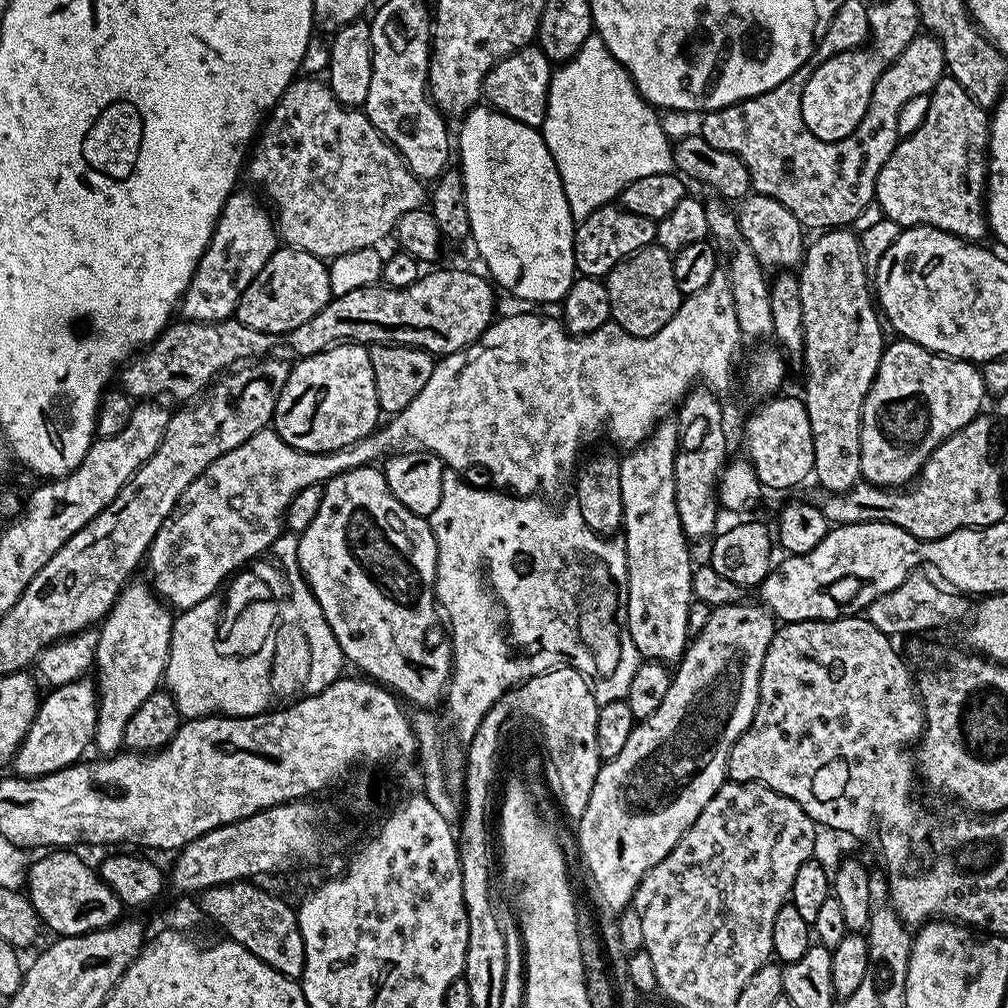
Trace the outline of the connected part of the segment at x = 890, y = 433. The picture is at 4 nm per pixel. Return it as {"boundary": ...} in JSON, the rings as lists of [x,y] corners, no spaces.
{"boundary":[[[903,338],[893,341],[882,354],[860,423],[861,477],[883,488],[914,481],[931,452],[980,415],[986,397],[985,373],[973,361],[939,356]]]}

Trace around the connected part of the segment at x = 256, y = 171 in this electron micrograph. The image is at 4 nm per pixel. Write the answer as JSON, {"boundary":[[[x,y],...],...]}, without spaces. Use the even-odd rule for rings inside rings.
{"boundary":[[[297,78],[292,81],[291,86],[284,91],[280,103],[268,113],[254,143],[250,148],[250,155],[246,160],[246,176],[249,176],[258,187],[259,191],[266,197],[271,211],[274,213],[274,223],[279,239],[287,247],[297,248],[303,252],[309,252],[321,258],[331,258],[350,254],[354,250],[363,248],[375,248],[387,236],[391,237],[396,230],[396,223],[402,218],[402,214],[410,214],[410,210],[418,210],[426,204],[426,184],[410,171],[406,162],[401,158],[396,147],[376,129],[370,122],[370,118],[360,108],[346,108],[334,98],[327,83],[320,78]]]}

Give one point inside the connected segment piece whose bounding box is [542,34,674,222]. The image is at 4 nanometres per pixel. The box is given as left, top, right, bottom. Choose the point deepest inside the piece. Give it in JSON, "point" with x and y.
{"point":[602,135]}

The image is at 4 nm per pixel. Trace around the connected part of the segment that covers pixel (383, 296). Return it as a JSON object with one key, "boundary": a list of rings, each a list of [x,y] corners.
{"boundary":[[[440,268],[437,272],[425,271],[419,280],[415,280],[405,288],[373,286],[350,290],[350,294],[333,296],[326,306],[322,306],[322,310],[318,310],[318,314],[314,314],[314,318],[310,318],[310,322],[302,322],[302,326],[287,333],[286,340],[297,352],[295,355],[300,358],[324,352],[341,342],[365,346],[405,344],[411,348],[431,352],[436,358],[449,356],[461,352],[473,340],[479,340],[497,315],[496,296],[492,293],[493,285],[483,275],[481,276],[476,272],[467,272],[464,268]]]}

